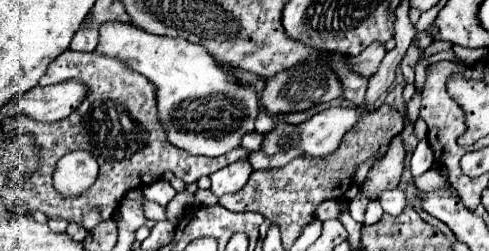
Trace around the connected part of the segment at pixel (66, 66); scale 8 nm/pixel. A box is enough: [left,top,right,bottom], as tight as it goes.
[17,50,249,230]

